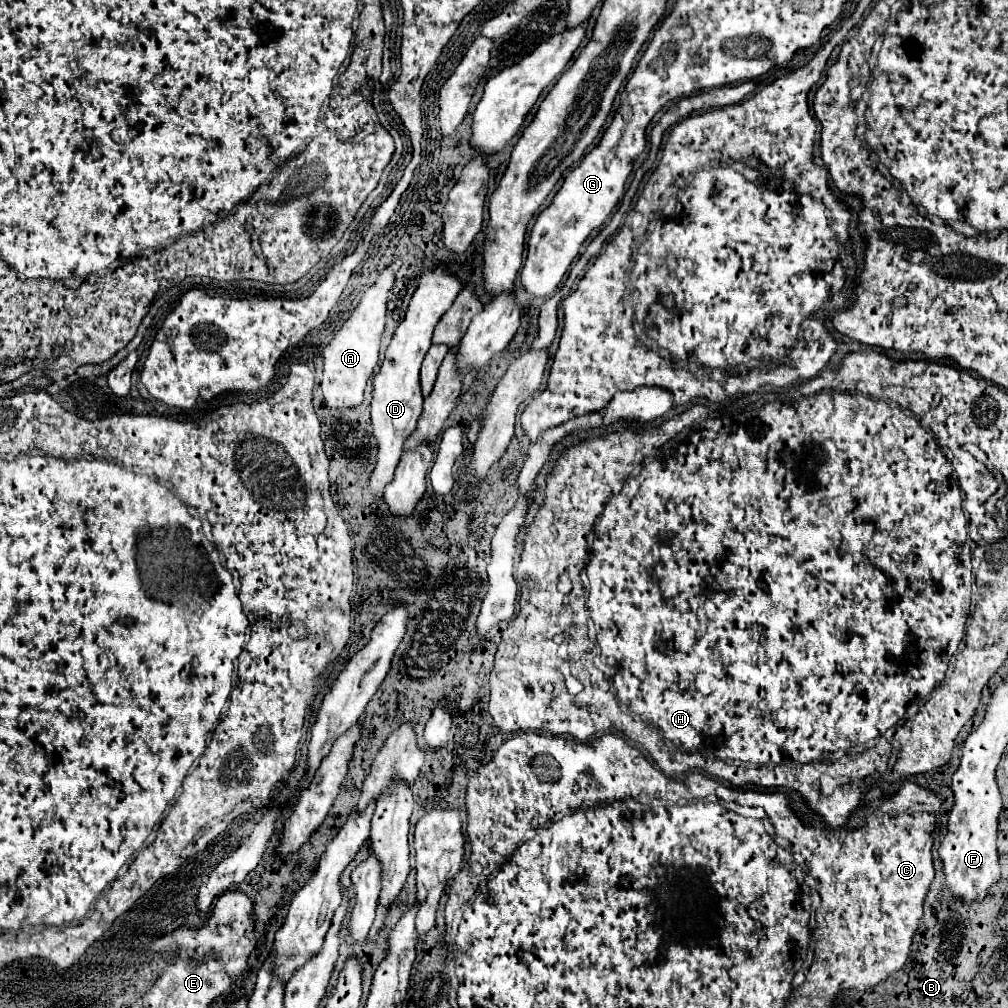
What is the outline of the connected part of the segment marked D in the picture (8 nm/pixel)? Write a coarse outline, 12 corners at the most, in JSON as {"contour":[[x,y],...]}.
{"contour":[[421,274],[373,382],[381,498],[421,416],[419,368],[463,284]]}

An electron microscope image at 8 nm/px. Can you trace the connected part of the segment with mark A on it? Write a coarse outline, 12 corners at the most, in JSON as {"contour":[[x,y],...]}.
{"contour":[[383,268],[323,350],[325,404],[347,410],[379,362],[387,296]]}

